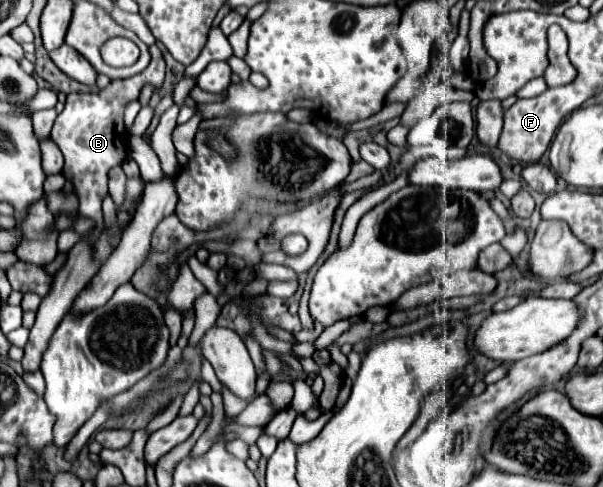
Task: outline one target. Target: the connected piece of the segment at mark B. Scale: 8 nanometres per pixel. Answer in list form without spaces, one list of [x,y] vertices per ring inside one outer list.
[[[151,47],[151,63],[145,71],[129,77],[111,81],[99,93],[69,93],[63,113],[55,119],[51,141],[61,149],[65,157],[63,175],[73,181],[75,193],[79,195],[79,215],[101,221],[101,201],[107,193],[107,171],[121,165],[125,159],[125,105],[139,97],[141,87],[151,83],[159,87],[165,79],[165,61],[159,47]]]

